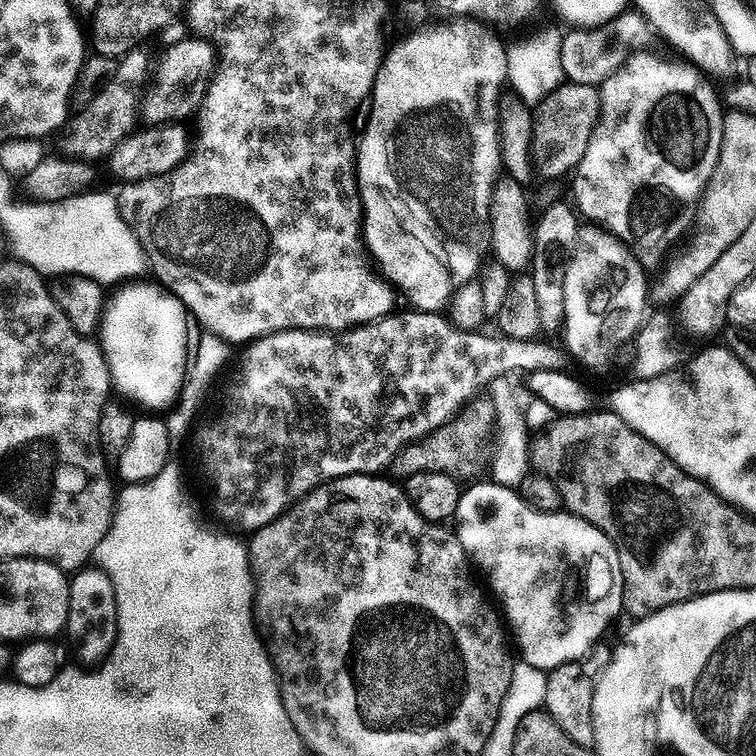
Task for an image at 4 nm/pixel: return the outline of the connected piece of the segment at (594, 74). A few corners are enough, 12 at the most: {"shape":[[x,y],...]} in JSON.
{"shape":[[635,10],[565,31],[563,79],[600,85],[644,50]]}

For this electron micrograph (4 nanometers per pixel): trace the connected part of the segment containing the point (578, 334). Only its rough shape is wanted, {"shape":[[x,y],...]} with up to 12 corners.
{"shape":[[619,240],[564,266],[563,351],[610,363],[646,319],[645,273]]}

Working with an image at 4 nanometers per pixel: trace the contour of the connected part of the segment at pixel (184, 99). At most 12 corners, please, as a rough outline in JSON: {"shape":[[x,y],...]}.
{"shape":[[203,38],[169,44],[142,100],[145,125],[187,121],[218,53]]}

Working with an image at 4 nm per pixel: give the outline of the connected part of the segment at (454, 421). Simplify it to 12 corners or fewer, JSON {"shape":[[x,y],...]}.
{"shape":[[473,398],[392,461],[419,472],[479,477],[489,463],[495,410]]}

